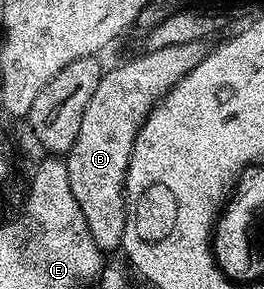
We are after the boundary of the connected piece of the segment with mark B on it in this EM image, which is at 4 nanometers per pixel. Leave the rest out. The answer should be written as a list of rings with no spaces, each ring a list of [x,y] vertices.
[[[189,41],[185,45],[169,45],[168,47],[156,47],[144,50],[144,55],[115,67],[112,71],[104,70],[100,77],[100,83],[93,95],[89,97],[89,103],[81,118],[81,127],[77,132],[77,139],[73,141],[70,151],[65,155],[67,161],[67,176],[69,177],[69,189],[73,189],[73,197],[77,197],[77,205],[81,205],[81,213],[85,213],[85,225],[93,237],[93,241],[104,253],[118,252],[123,245],[125,233],[125,177],[129,169],[129,157],[133,151],[133,141],[141,129],[141,125],[149,116],[155,104],[171,91],[177,81],[181,81],[207,56],[209,47],[203,41]]]

